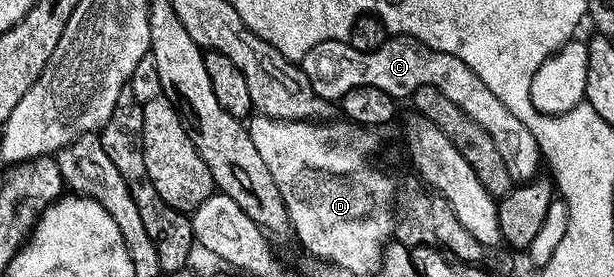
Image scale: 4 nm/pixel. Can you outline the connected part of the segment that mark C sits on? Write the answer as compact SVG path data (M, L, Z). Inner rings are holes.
M412 38L389 39L393 40L386 39L373 52L365 53L360 53L341 40L325 40L317 44L303 57L303 71L309 77L312 92L325 101L337 102L352 88L379 86L379 90L388 96L409 98L415 90L430 84L451 98L451 102L463 109L476 124L483 126L487 134L491 134L499 155L507 165L507 174L513 181L529 182L534 179L537 173L533 172L543 168L541 147L533 128L525 125L514 109L495 98L495 94L491 94L485 83L459 57L438 52Z

